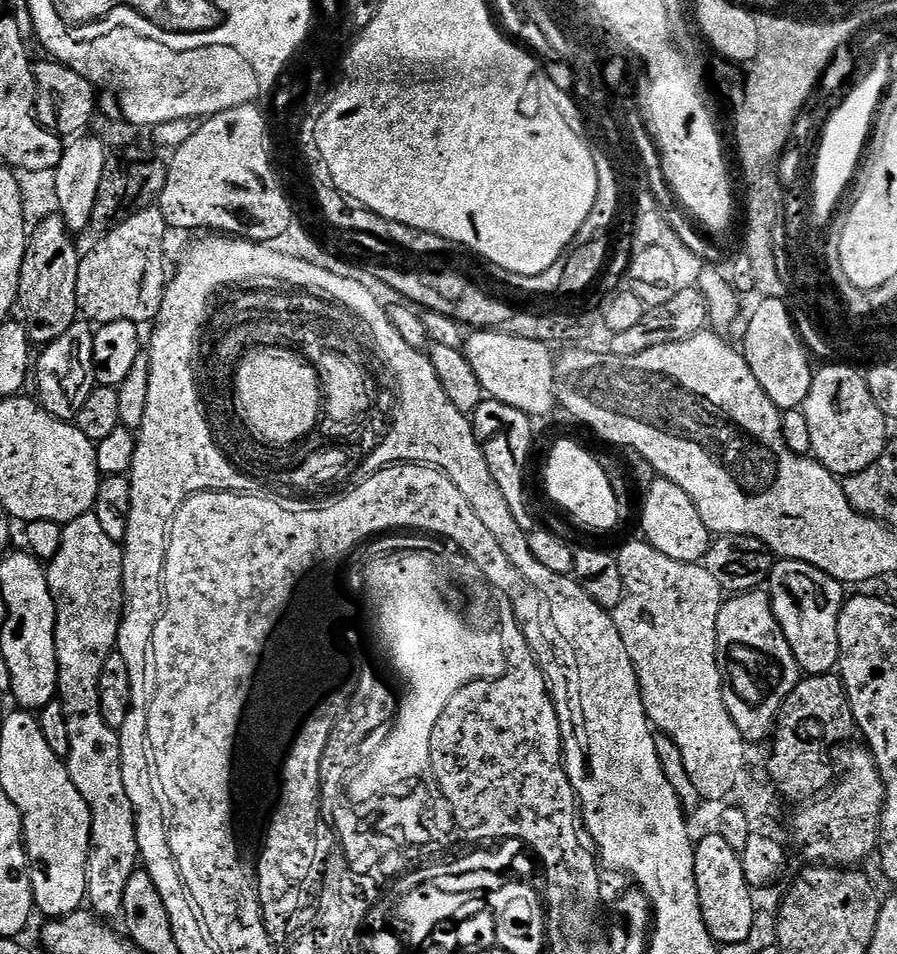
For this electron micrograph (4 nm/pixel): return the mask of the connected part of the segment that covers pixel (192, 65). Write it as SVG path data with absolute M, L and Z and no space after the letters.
M120 31L94 46L80 48L80 56L92 56L92 72L85 78L94 86L109 84L120 103L119 115L141 130L182 118L200 120L257 99L256 79L248 64L227 49L177 55L158 42Z

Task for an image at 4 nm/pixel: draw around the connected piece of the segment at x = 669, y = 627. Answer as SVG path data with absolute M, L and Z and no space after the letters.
M640 538L630 541L618 553L618 561L624 593L615 611L611 613L611 618L636 671L651 727L657 733L670 737L674 746L678 746L682 766L686 768L697 797L720 800L733 791L734 776L746 768L746 741L738 726L734 726L734 718L730 718L726 710L726 702L722 698L720 667L716 661L716 627L722 589L718 582L714 582L710 570L706 570L703 563L674 562L674 558L658 554L654 546Z

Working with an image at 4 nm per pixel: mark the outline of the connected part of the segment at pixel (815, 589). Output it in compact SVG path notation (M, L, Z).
M780 558L772 565L766 591L801 673L809 676L829 675L840 662L838 618L846 599L845 585L806 562Z

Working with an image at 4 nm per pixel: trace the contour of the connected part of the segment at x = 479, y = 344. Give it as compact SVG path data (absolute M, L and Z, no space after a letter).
M476 330L465 339L462 351L470 366L474 366L474 374L478 374L485 397L514 406L514 410L522 410L529 418L544 416L557 407L556 360L549 345L511 336L507 330Z

